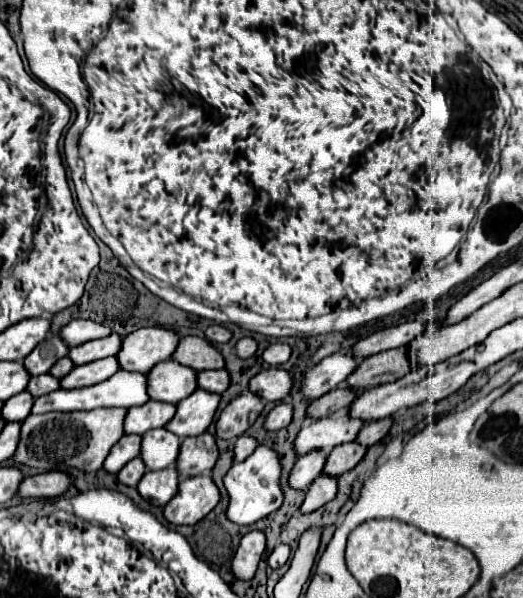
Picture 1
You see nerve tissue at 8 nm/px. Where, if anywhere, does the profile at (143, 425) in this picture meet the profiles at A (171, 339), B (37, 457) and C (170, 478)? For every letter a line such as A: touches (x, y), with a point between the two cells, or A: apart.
A: apart
B: touches (123, 422)
C: apart

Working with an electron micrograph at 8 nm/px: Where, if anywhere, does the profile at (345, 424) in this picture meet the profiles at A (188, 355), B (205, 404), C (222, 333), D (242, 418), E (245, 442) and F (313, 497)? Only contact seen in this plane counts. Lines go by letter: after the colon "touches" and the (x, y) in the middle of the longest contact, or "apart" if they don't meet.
A: apart
B: apart
C: apart
D: apart
E: apart
F: apart

